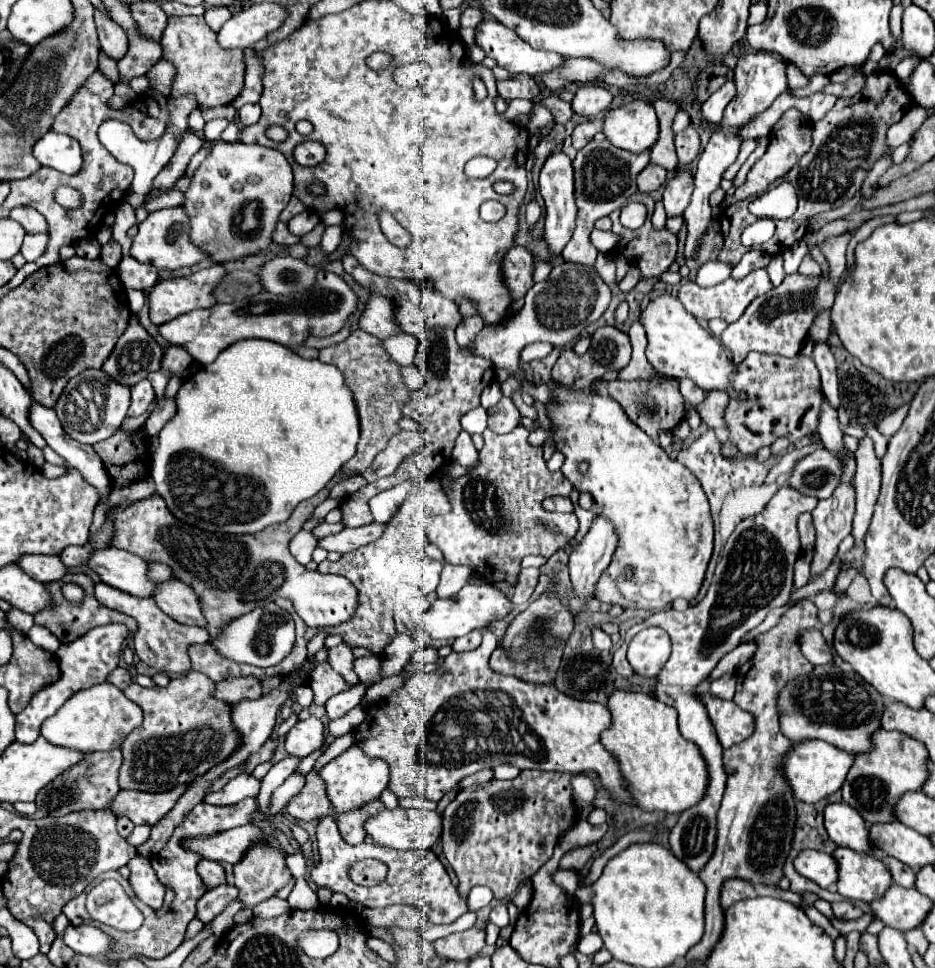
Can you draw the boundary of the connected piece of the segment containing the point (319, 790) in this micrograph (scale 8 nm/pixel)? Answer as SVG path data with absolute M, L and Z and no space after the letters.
M315 769L307 773L305 787L287 803L285 809L287 815L299 821L321 821L323 817L331 815L333 805L327 795L327 783Z

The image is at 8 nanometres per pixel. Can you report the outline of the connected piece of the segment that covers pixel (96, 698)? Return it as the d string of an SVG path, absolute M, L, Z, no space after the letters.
M103 683L89 687L87 691L75 693L51 719L41 725L41 735L53 745L69 747L81 753L87 751L111 751L123 743L131 729L139 727L143 721L143 711L129 701L119 687L113 683Z

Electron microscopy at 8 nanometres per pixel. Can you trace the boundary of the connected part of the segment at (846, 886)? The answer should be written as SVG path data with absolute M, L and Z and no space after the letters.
M837 847L833 851L833 857L839 869L837 893L847 899L869 903L871 899L883 895L883 891L893 883L891 873L883 865L883 861L875 859L869 853Z

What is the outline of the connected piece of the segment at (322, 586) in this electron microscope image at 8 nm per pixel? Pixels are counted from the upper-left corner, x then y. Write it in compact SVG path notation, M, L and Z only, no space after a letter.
M329 489L319 491L307 501L301 501L293 515L279 523L269 525L255 535L227 535L227 533L207 533L199 527L191 527L177 517L165 505L161 495L153 493L125 509L113 507L109 519L113 523L111 545L117 549L131 551L133 555L143 557L145 561L159 561L173 569L173 575L183 583L191 585L201 601L203 615L207 619L209 635L215 635L219 627L233 617L263 607L267 601L285 597L293 603L297 615L313 629L329 629L349 621L359 605L359 591L343 575L325 575L309 571L297 563L287 545L295 537L303 523L311 517L313 509L323 503L329 495Z

